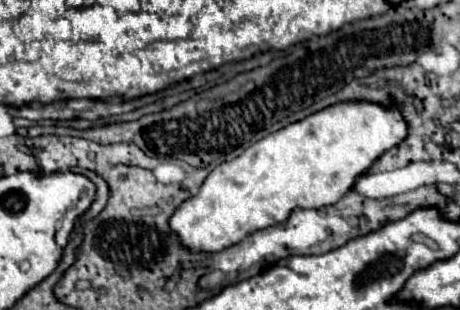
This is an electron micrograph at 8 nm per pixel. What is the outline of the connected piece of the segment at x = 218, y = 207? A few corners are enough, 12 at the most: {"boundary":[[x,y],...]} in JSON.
{"boundary":[[342,102],[218,164],[168,226],[220,252],[322,208],[408,134]]}

